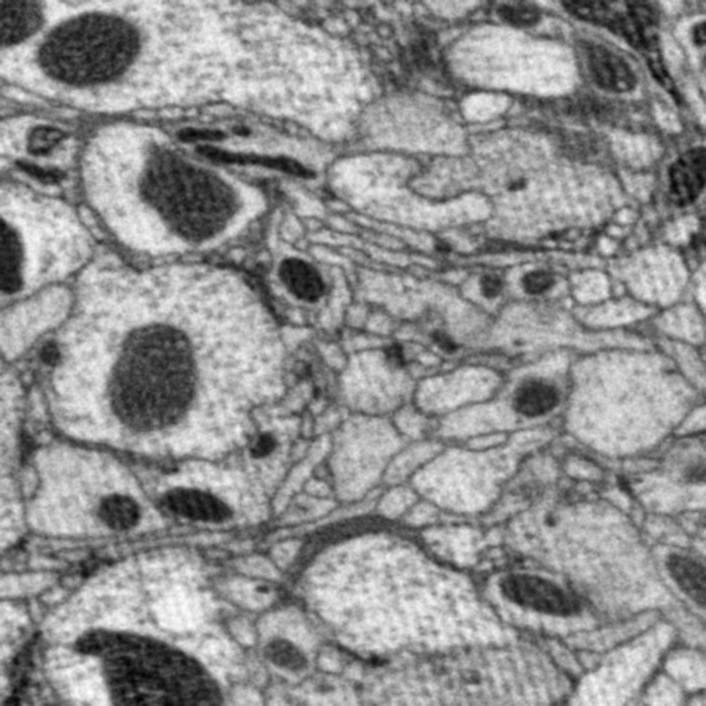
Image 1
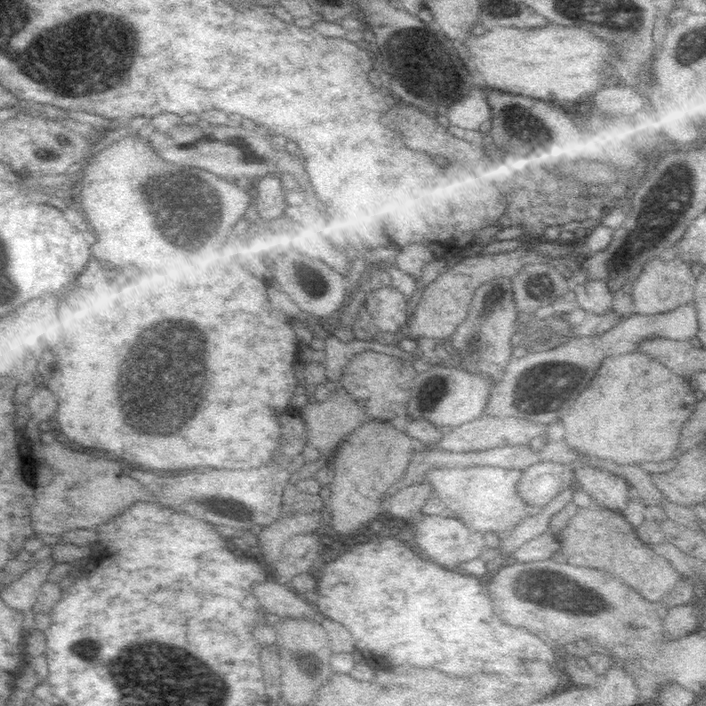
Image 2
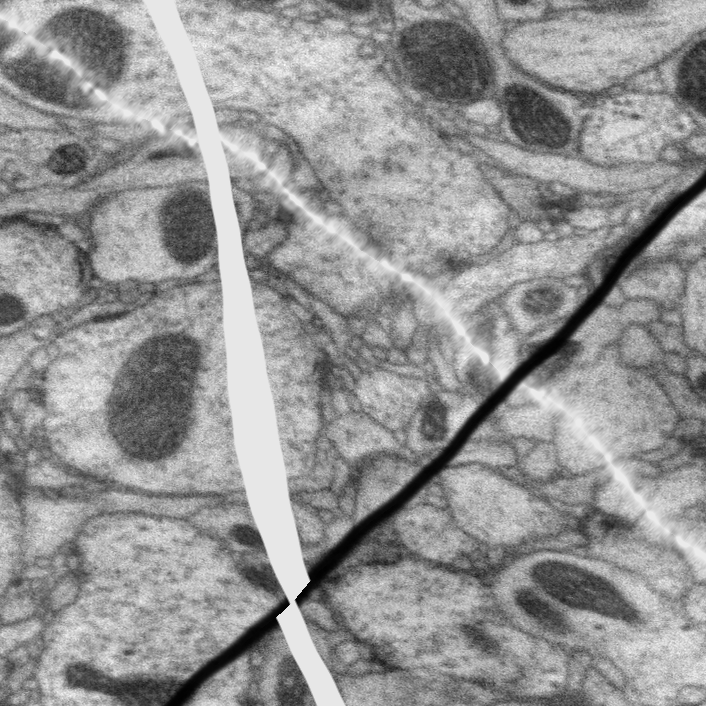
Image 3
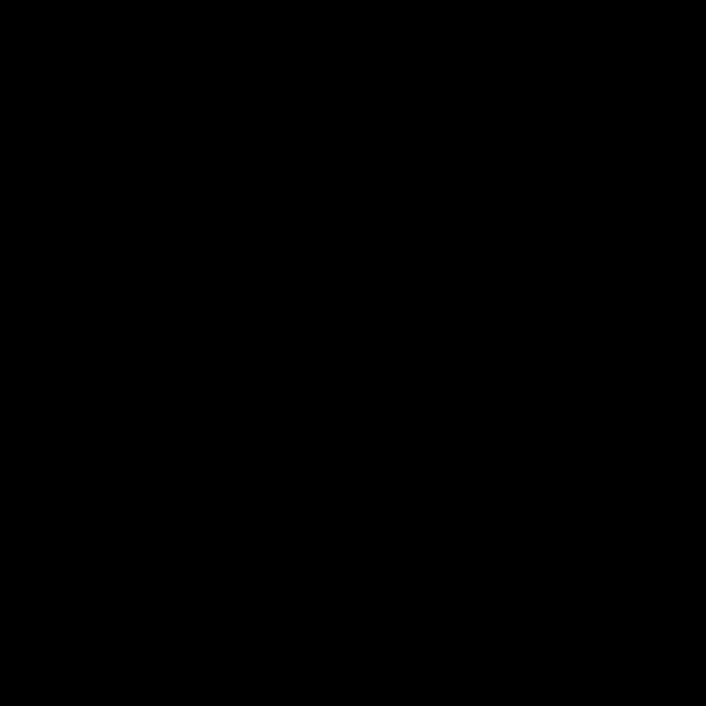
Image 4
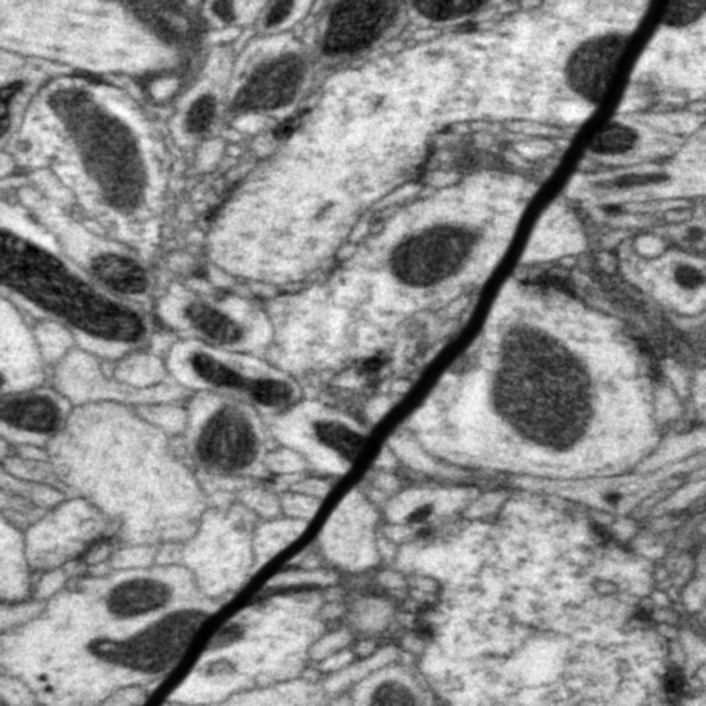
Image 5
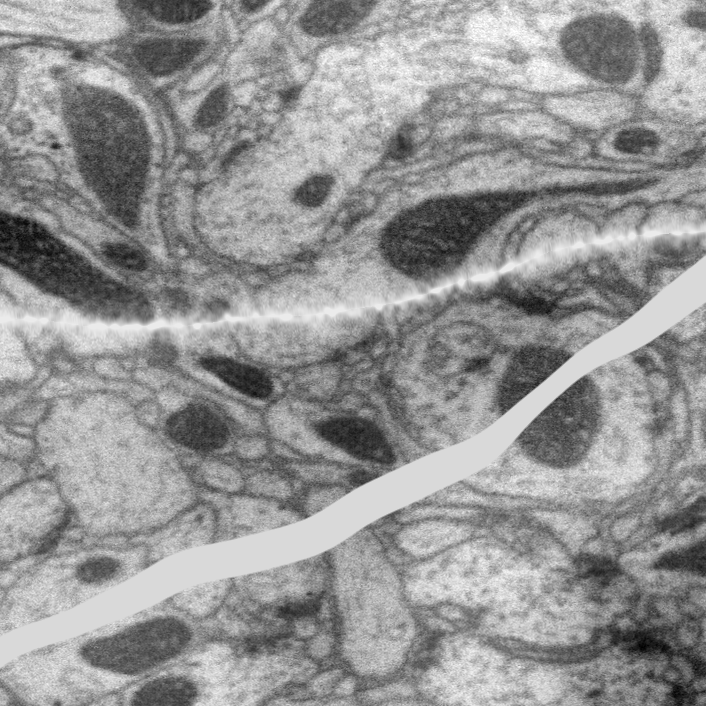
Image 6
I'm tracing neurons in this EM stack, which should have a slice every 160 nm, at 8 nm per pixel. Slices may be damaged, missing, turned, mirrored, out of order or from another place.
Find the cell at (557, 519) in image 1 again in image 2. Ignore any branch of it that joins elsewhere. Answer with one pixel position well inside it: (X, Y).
(596, 539)

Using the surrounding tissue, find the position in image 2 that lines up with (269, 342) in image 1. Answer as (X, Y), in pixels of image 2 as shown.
(276, 340)

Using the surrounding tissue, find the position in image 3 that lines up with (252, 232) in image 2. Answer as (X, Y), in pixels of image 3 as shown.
(278, 233)

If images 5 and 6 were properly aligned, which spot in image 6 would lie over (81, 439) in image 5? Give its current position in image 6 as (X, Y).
(53, 416)

